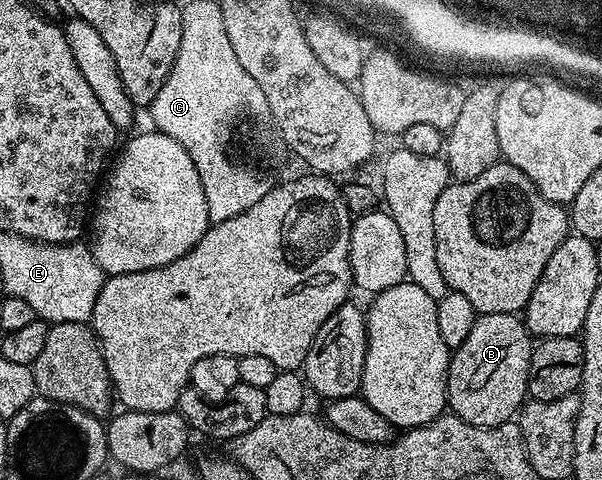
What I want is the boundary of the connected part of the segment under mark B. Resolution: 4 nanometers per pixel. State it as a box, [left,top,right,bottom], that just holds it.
[447,314,533,426]

